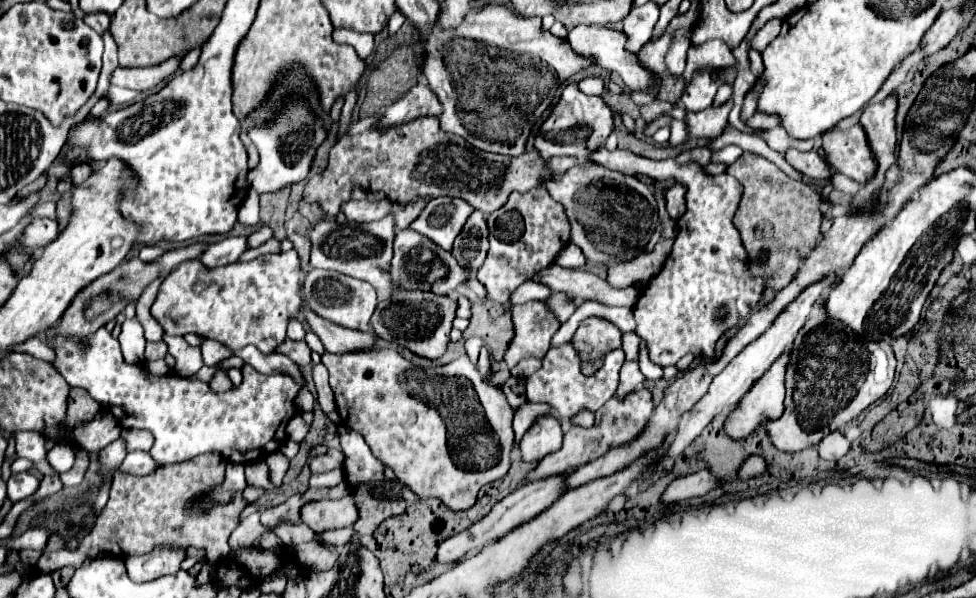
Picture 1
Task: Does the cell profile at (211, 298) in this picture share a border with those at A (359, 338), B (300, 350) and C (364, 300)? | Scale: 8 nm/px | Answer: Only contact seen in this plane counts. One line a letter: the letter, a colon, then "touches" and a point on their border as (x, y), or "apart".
A: touches (301, 307)
B: touches (281, 343)
C: touches (301, 287)

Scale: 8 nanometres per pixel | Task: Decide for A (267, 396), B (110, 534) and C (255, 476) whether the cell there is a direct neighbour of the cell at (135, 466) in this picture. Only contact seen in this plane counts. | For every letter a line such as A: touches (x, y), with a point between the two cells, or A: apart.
A: touches (152, 458)
B: touches (136, 474)
C: apart

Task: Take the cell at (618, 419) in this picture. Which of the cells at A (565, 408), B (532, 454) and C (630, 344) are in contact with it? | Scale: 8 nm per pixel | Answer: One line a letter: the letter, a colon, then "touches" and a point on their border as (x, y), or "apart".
A: touches (602, 404)
B: touches (553, 451)
C: apart

